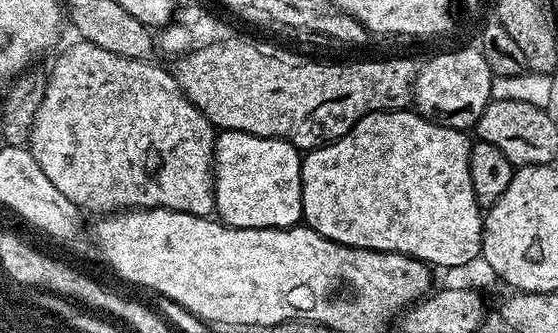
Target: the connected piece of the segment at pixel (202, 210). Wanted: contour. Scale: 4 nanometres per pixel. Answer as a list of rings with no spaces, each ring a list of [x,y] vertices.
[[[77,42],[58,61],[54,64],[54,69],[49,69],[48,79],[46,82],[46,93],[44,94],[44,102],[40,102],[40,114],[36,114],[36,122],[34,123],[34,133],[30,135],[29,149],[34,153],[36,160],[44,173],[48,174],[48,179],[72,202],[85,210],[87,213],[94,212],[97,208],[106,208],[102,210],[129,210],[131,208],[167,208],[168,210],[176,210],[177,212],[187,212],[188,214],[196,214],[197,216],[210,216],[214,212],[214,141],[216,139],[216,129],[210,123],[210,119],[204,115],[199,108],[191,102],[185,94],[182,93],[182,87],[178,85],[177,79],[169,71],[166,72],[156,65],[150,64],[149,59],[137,60],[136,58],[128,58],[120,54],[112,54],[112,50],[100,50],[100,46],[88,44],[85,42]]]

